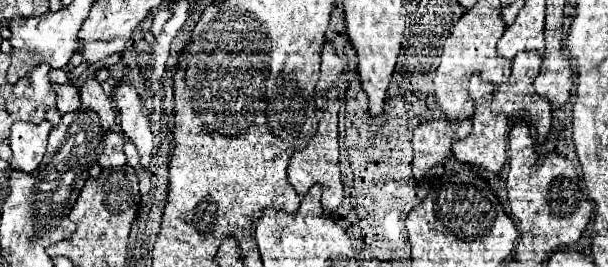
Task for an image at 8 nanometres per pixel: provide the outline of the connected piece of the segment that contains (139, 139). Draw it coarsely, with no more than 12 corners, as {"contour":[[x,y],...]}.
{"contour":[[129,82],[115,88],[121,128],[137,146],[147,150],[149,168],[153,136],[141,114],[137,90]]}

